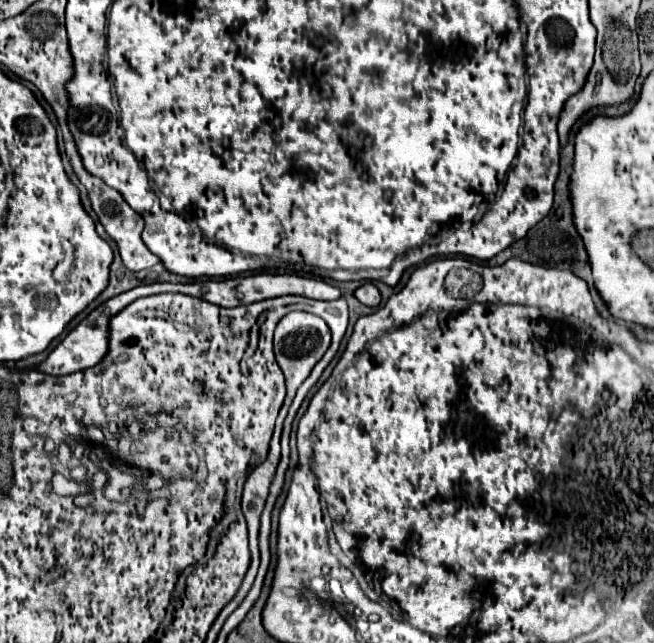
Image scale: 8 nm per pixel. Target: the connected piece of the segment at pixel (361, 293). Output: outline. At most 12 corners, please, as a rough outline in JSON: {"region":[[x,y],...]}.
{"region":[[371,282],[355,290],[355,298],[365,306],[379,306],[381,294]]}

